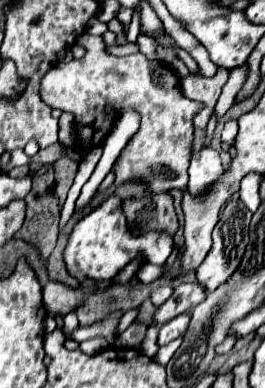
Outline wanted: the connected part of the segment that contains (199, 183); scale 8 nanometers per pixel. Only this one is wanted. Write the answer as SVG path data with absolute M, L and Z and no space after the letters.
M202 147L200 151L192 151L190 155L190 193L206 193L208 187L222 175L222 163L218 151L212 147Z

